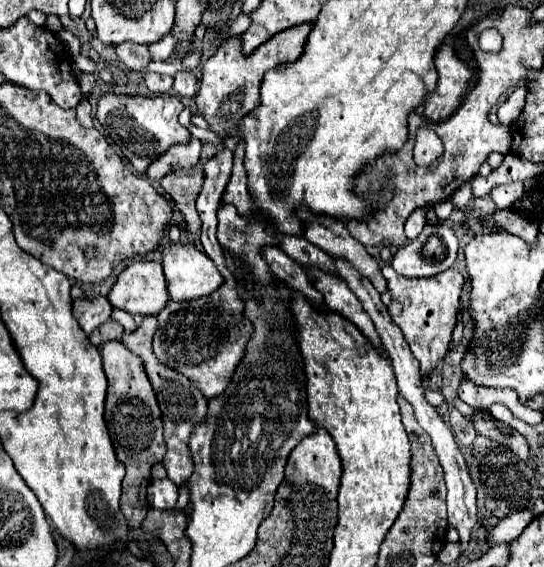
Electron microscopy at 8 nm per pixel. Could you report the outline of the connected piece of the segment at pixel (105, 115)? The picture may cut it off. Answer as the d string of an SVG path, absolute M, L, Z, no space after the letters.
M103 95L97 101L97 119L103 125L105 133L111 137L111 141L123 151L123 155L129 159L133 169L141 175L147 171L147 167L161 155L165 149L177 143L191 141L191 133L187 127L179 123L179 113L185 109L185 105L171 95L163 97L143 97L143 95Z

